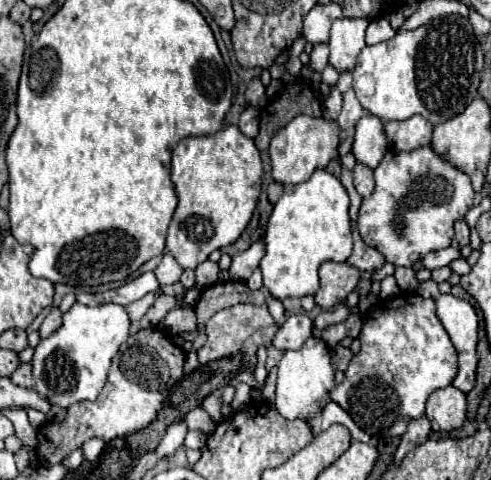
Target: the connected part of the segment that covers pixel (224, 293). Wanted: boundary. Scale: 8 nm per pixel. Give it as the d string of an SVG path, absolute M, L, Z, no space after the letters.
M219 281L205 291L201 291L201 297L195 305L197 313L197 339L193 341L195 349L201 349L207 341L205 333L205 323L209 317L213 317L217 311L227 309L237 303L253 303L261 305L265 303L265 293L263 291L251 291L243 281Z

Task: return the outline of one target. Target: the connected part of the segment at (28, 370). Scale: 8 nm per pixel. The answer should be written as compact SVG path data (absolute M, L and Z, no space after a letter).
M31 363L21 365L11 375L11 381L15 381L15 385L19 385L19 387L35 387L35 381L33 381L33 365Z

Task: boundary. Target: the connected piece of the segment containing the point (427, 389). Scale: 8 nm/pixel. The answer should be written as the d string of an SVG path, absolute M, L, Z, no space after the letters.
M401 293L393 299L381 301L367 317L359 333L361 351L351 359L343 383L335 385L331 399L339 403L353 421L371 437L399 437L405 433L409 421L425 413L425 401L435 389L451 385L457 375L457 351L441 325L433 299L423 299L419 293Z

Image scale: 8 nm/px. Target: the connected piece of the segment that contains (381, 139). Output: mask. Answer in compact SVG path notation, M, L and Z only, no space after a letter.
M365 115L359 119L355 127L355 143L353 155L359 163L375 169L387 151L387 137L383 129L383 121L375 115Z

